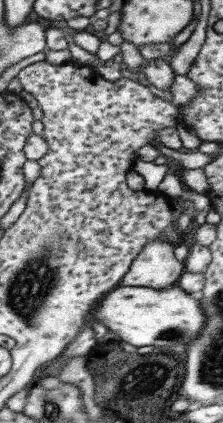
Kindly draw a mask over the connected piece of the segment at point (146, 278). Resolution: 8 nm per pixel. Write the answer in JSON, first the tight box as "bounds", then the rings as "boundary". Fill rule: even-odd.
{"bounds":[121,237,183,290],"boundary":[[[162,237],[143,244],[129,272],[122,277],[121,286],[145,286],[162,290],[176,284],[183,271],[183,263],[174,259],[172,250],[175,246]]]}

